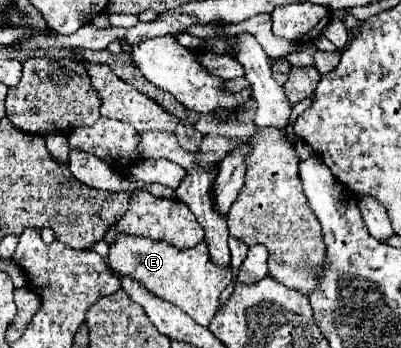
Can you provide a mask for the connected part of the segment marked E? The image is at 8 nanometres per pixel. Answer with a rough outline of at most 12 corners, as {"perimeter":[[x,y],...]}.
{"perimeter":[[118,234],[106,266],[208,326],[232,282],[206,242]]}

